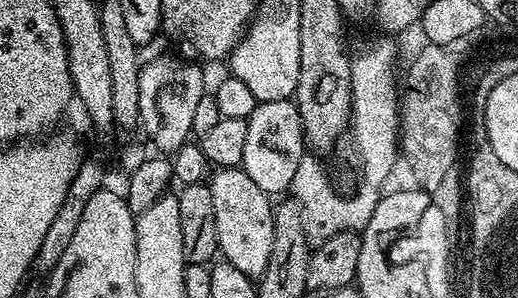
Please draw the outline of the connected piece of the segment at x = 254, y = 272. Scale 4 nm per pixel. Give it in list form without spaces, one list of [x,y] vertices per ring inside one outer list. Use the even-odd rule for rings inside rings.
[[[222,167],[209,178],[212,199],[216,203],[216,231],[218,232],[218,253],[236,267],[236,271],[244,271],[252,279],[261,279],[268,267],[268,259],[272,259],[272,243],[274,242],[274,205],[271,194],[260,191],[252,179],[240,167]]]

